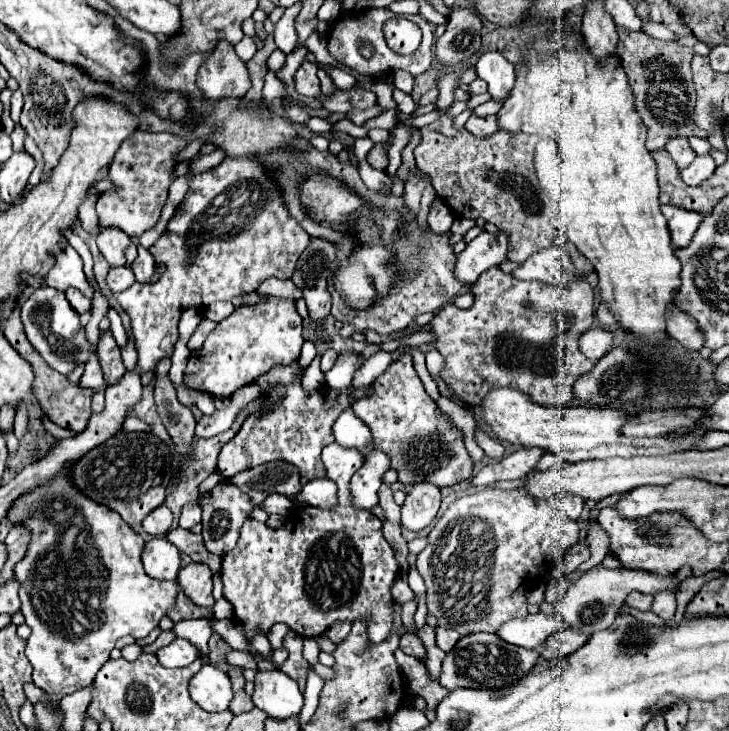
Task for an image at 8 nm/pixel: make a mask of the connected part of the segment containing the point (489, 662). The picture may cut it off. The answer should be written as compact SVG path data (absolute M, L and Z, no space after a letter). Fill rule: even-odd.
M470 634L466 638L460 638L458 644L446 654L442 662L442 676L440 686L446 690L454 688L508 688L510 684L516 684L534 668L534 664L540 660L538 650L530 648L518 648L514 644L506 644L498 634Z

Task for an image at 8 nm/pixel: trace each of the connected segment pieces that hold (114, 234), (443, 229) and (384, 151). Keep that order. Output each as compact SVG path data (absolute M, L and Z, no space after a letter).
M102 228L96 242L98 242L98 248L100 248L102 256L108 260L110 266L124 266L126 264L124 252L132 244L132 240L122 230Z
M436 198L430 208L430 216L428 216L428 224L430 224L432 232L438 232L438 236L448 234L452 228L452 222L454 222L452 210L448 208L448 204L444 200Z
M388 142L386 144L376 144L370 152L368 152L368 164L378 168L378 170L386 170L388 168Z

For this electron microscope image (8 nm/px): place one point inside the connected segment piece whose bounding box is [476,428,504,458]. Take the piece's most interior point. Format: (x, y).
(493, 448)

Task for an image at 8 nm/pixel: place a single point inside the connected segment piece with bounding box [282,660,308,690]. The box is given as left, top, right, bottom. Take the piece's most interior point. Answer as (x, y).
(298, 670)

